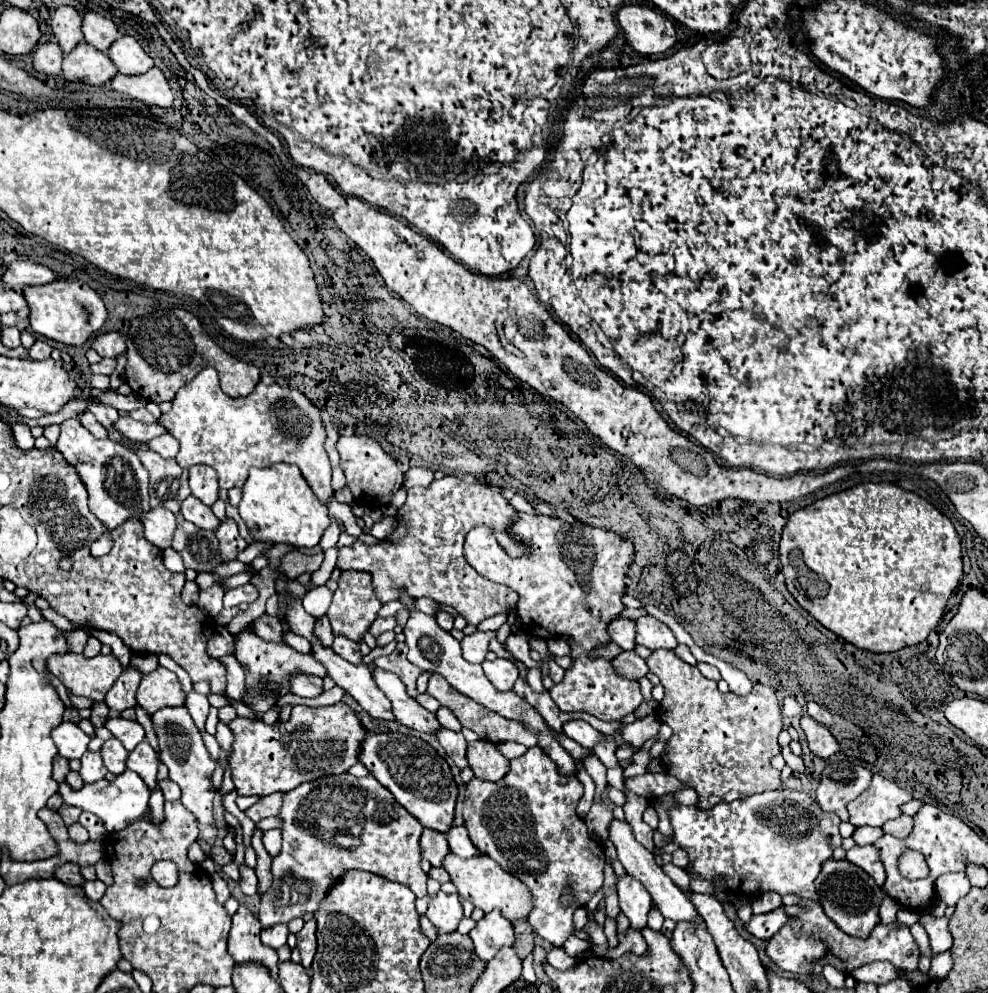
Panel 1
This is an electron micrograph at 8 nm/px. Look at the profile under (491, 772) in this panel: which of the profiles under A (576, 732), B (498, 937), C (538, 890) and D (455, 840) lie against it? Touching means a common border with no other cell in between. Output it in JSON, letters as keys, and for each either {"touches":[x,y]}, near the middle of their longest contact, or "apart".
{"A":"apart","B":"apart","C":{"touches":[499,779]},"D":"apart"}

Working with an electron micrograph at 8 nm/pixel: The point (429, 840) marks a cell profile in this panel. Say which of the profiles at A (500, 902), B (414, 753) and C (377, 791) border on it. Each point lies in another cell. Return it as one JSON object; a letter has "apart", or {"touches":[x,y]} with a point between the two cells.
{"A":{"touches":[444,858]},"B":{"touches":[434,829]},"C":{"touches":[419,843]}}

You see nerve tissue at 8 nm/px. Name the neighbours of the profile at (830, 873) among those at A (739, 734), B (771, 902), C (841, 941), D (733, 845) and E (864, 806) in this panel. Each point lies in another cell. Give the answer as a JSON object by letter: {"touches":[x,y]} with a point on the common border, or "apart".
{"A":"apart","B":"apart","C":{"touches":[841,929]},"D":{"touches":[818,874]},"E":"apart"}

